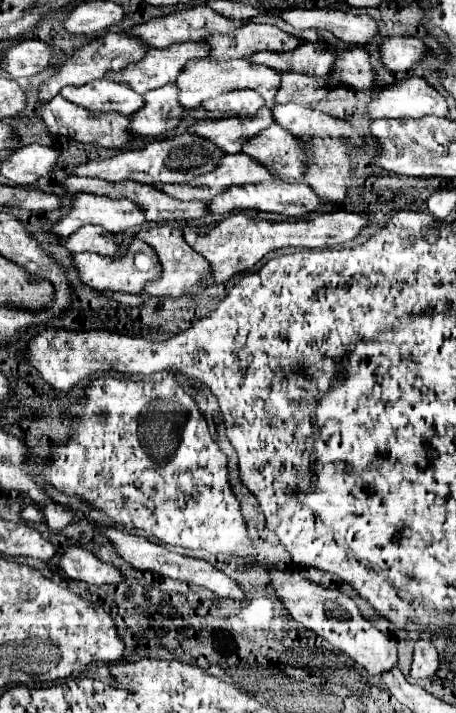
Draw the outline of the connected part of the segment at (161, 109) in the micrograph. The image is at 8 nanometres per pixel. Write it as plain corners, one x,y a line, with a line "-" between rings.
168,84
144,94
146,106
132,114
130,130
140,136
164,136
178,128
188,110
178,102
178,86

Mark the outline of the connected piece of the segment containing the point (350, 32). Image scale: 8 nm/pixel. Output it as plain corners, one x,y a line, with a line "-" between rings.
288,10
282,18
294,28
324,28
330,30
342,42
354,46
366,46
378,36
378,22
366,14
356,16
342,10

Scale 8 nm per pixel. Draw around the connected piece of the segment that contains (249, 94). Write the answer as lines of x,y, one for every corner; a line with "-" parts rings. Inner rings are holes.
240,90
234,94
224,94
204,102
204,108
210,112
222,112
224,116
254,116
264,106
262,98
254,90

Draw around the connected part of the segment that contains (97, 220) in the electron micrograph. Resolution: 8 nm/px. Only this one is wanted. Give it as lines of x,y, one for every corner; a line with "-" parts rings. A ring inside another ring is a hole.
76,194
68,216
48,226
48,230
68,238
74,230
86,224
98,224
104,230
118,234
126,230
138,230
146,224
146,212
142,206
128,198
110,198
98,194

